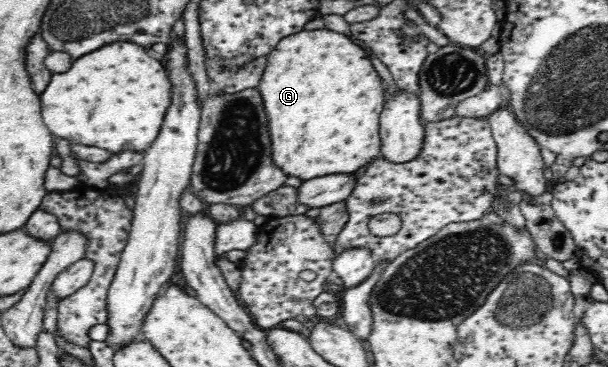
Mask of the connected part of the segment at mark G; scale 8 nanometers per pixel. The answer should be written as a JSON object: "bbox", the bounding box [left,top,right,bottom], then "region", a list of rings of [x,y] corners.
{"bbox":[257,28,385,180],"region":[[[328,28],[301,30],[297,33],[292,33],[287,37],[281,38],[279,43],[273,48],[267,57],[267,65],[264,69],[263,75],[257,85],[261,96],[263,96],[263,103],[265,104],[265,111],[269,116],[269,128],[273,141],[273,160],[276,165],[279,165],[290,175],[296,175],[305,180],[312,180],[316,177],[321,177],[329,174],[337,173],[355,173],[362,171],[373,159],[380,157],[380,123],[381,113],[385,107],[385,85],[379,71],[375,68],[369,51],[363,48],[359,43],[356,43],[350,36],[345,33],[339,33]]]}

